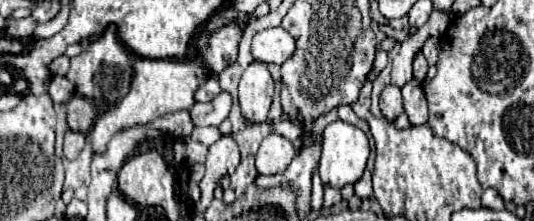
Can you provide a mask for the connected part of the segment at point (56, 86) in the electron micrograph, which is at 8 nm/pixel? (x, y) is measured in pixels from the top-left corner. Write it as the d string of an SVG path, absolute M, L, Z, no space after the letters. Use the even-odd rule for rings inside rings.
M53 76L49 96L53 98L53 102L67 102L73 96L73 84L65 76Z

